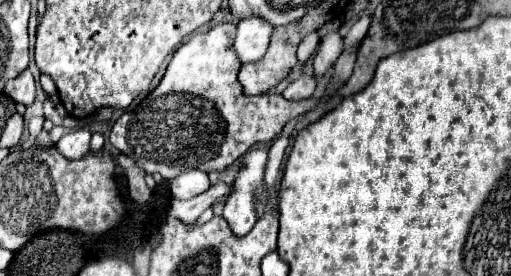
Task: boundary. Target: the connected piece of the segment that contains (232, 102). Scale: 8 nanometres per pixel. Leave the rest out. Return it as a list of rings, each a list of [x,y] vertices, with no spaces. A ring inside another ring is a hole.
[[[218,22],[208,32],[196,34],[182,44],[158,88],[116,120],[110,132],[112,146],[132,156],[148,174],[158,172],[166,180],[192,168],[208,174],[222,172],[244,156],[248,148],[274,140],[292,118],[318,106],[318,100],[312,102],[312,98],[288,102],[280,94],[246,98],[236,78],[240,60],[232,50],[234,34],[236,26],[232,22]]]

